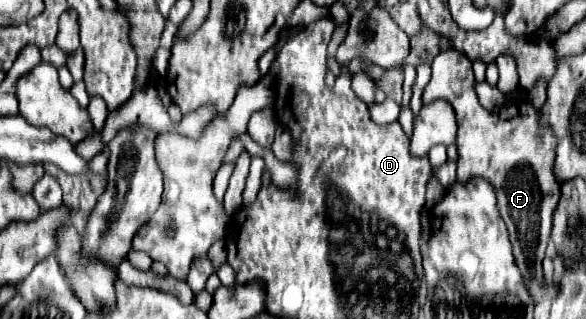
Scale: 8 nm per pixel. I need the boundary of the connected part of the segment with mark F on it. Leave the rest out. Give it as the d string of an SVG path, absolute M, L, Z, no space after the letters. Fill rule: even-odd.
M442 50L434 62L432 62L432 78L428 86L424 88L422 102L430 104L432 100L446 100L452 104L456 116L458 116L458 134L456 134L456 146L458 146L458 170L456 170L456 180L458 182L468 182L472 178L484 178L488 180L494 190L496 190L496 206L500 216L504 218L516 264L524 276L526 288L536 300L554 300L556 298L556 284L546 284L542 278L542 258L550 240L550 230L552 230L552 214L558 206L560 198L560 184L556 184L556 178L552 176L552 148L556 146L556 140L552 140L552 130L540 126L540 114L532 104L518 104L518 106L508 106L504 108L502 114L488 112L486 108L480 106L474 90L474 74L470 78L470 68L472 62L458 50ZM450 78L458 80L458 94L454 94L448 86Z

